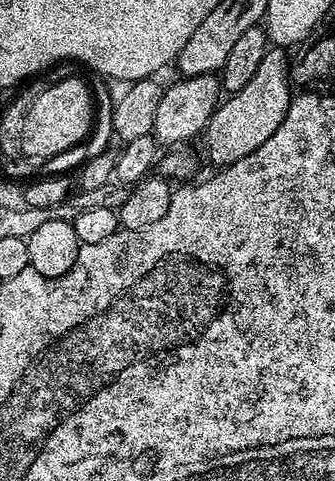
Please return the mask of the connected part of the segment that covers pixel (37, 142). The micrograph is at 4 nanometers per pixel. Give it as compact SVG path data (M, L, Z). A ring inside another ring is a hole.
M61 79L58 83L49 83L45 91L39 93L38 100L27 110L23 121L22 154L29 161L44 161L79 145L93 129L95 118L95 96L90 84L81 79Z

